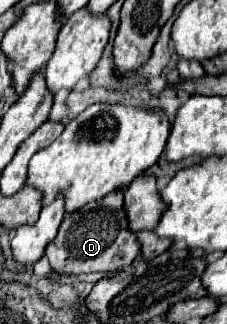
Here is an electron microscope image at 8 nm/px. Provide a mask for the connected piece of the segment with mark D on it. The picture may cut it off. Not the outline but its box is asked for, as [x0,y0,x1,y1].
[45,190,141,274]

